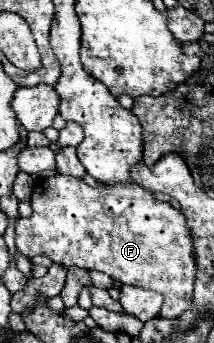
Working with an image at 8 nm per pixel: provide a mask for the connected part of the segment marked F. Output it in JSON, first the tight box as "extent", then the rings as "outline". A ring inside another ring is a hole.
{"extent":[16,173,196,317],"outline":[[[56,173],[50,179],[38,181],[36,187],[34,187],[30,205],[32,205],[34,213],[28,219],[20,219],[16,223],[16,249],[22,255],[26,255],[26,257],[46,255],[52,261],[56,261],[60,265],[66,265],[66,267],[76,265],[76,267],[82,267],[82,269],[96,269],[96,271],[102,271],[102,273],[106,273],[106,275],[110,275],[110,277],[114,277],[114,279],[118,279],[122,283],[136,285],[136,287],[142,287],[142,289],[158,291],[158,293],[164,295],[164,305],[162,305],[162,311],[160,311],[162,317],[178,317],[178,315],[182,315],[184,311],[190,309],[190,305],[192,305],[192,289],[194,289],[194,281],[196,281],[196,261],[194,261],[196,255],[194,255],[194,249],[192,249],[192,233],[188,233],[188,221],[186,221],[186,217],[184,217],[184,213],[180,209],[174,209],[170,203],[156,201],[152,193],[148,193],[146,189],[142,189],[134,181],[124,183],[124,185],[98,185],[98,187],[90,187],[82,179],[72,179],[72,177],[62,175],[62,173]]]}

